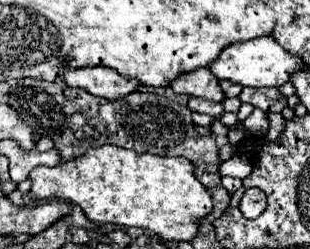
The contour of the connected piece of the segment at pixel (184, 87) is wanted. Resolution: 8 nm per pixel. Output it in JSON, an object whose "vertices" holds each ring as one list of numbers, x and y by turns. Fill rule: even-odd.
{"vertices":[[201,68,201,70,193,70,189,74,183,74,183,78,179,76,173,84,171,84,175,94,187,94,187,96,201,96,213,102,223,102,225,94,219,86,219,80,215,78,215,74,211,74,209,68]]}

